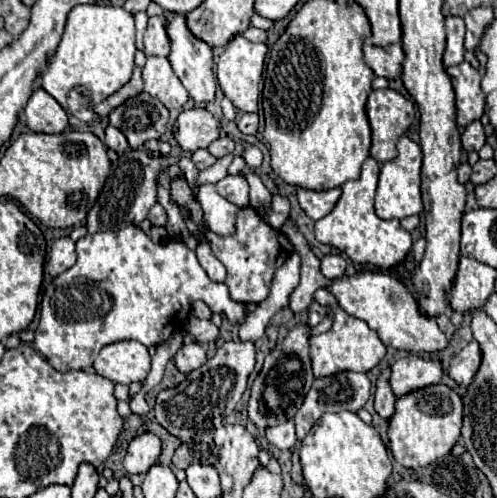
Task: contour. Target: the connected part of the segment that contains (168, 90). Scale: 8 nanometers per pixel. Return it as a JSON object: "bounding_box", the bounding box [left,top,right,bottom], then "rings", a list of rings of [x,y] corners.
{"bounding_box":[142,57,188,109],"rings":[[[148,57],[142,69],[142,79],[144,91],[160,99],[166,109],[180,109],[188,101],[188,93],[166,57]]]}

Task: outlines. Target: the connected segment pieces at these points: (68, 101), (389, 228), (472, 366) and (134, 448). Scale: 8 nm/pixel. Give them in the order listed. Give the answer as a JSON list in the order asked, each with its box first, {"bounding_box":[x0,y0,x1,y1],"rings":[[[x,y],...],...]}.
[{"bounding_box":[40,5,136,121],"rings":[[[76,5],[68,13],[62,41],[40,77],[40,87],[50,93],[66,113],[90,121],[94,105],[124,87],[134,71],[136,27],[134,15],[122,7]]]},{"bounding_box":[316,157,412,269],"rings":[[[368,157],[362,165],[362,175],[356,181],[348,181],[342,185],[342,197],[336,203],[336,209],[328,213],[328,217],[316,221],[316,239],[324,245],[336,247],[346,253],[352,263],[370,263],[378,269],[390,269],[406,259],[412,251],[412,237],[406,229],[402,229],[398,219],[380,219],[374,213],[374,193],[378,183],[380,165]]]},{"bounding_box":[448,341,480,387],"rings":[[[472,341],[452,359],[448,375],[456,385],[468,387],[478,367],[480,367],[480,347],[476,345],[476,341]]]},{"bounding_box":[124,433,162,475],"rings":[[[154,433],[138,435],[128,445],[128,453],[124,457],[124,469],[130,475],[146,473],[152,465],[158,463],[160,453],[162,453],[162,445]]]}]

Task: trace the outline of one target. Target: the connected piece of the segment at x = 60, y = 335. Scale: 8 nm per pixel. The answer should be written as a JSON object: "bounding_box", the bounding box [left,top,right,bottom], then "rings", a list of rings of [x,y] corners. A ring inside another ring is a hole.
{"bounding_box":[34,225,244,371],"rings":[[[128,225],[118,231],[100,231],[94,235],[88,233],[86,237],[76,241],[76,255],[76,265],[52,279],[52,283],[46,287],[42,297],[42,317],[34,339],[34,347],[48,359],[48,363],[56,371],[90,371],[100,349],[116,341],[134,339],[146,347],[158,345],[170,321],[182,309],[186,309],[188,317],[192,303],[198,299],[204,301],[212,309],[212,313],[230,315],[234,323],[244,321],[244,305],[230,301],[228,287],[224,283],[210,281],[202,265],[198,265],[196,251],[188,249],[186,243],[180,239],[154,243],[142,229],[138,229],[136,225]]]}

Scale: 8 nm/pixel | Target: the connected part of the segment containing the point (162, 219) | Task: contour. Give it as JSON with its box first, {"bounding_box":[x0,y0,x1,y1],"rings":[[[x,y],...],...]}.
{"bounding_box":[148,203,166,227],"rings":[[[156,203],[156,205],[150,209],[148,221],[150,221],[152,225],[156,225],[156,227],[164,227],[164,225],[166,225],[166,211],[164,211],[164,207],[162,207],[160,203]]]}

